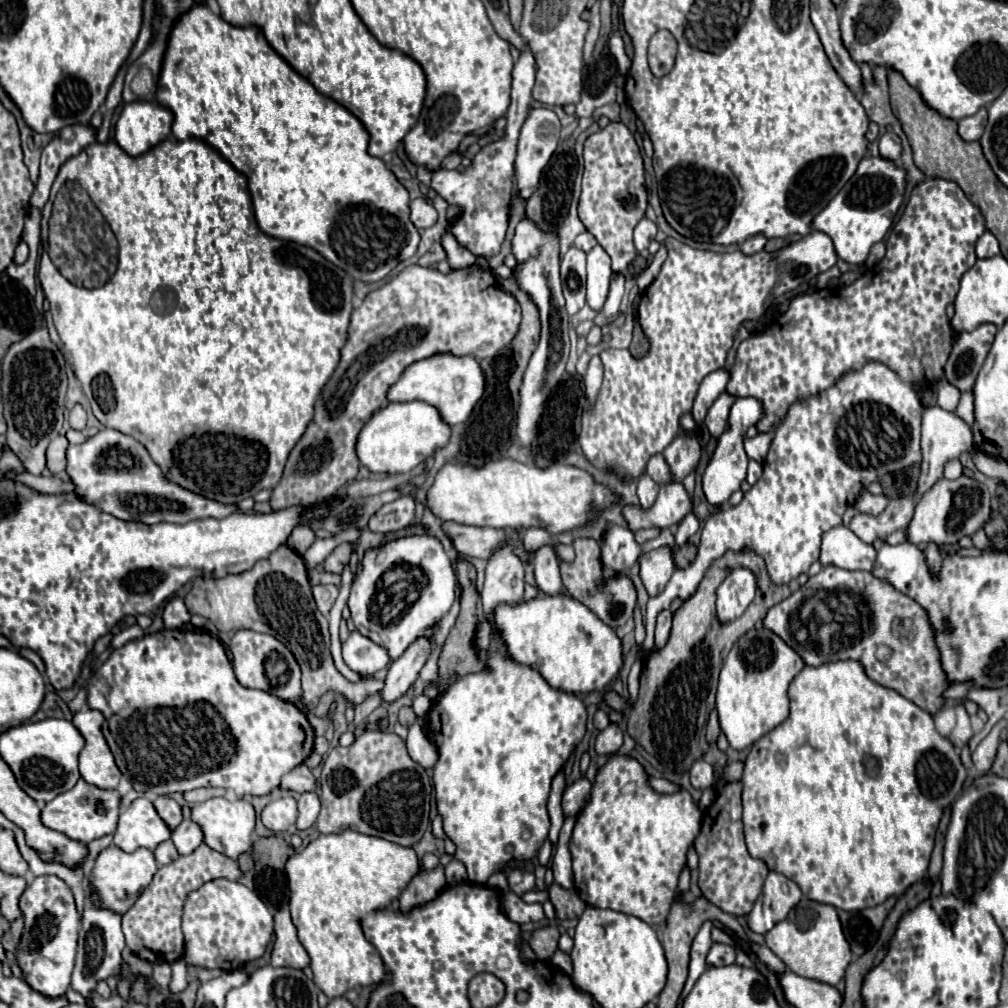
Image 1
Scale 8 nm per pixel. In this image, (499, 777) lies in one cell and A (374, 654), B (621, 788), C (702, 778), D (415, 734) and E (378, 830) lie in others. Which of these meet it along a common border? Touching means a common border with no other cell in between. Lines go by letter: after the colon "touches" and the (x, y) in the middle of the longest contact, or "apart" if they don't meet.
A: apart
B: apart
C: apart
D: touches (431, 741)
E: touches (432, 785)

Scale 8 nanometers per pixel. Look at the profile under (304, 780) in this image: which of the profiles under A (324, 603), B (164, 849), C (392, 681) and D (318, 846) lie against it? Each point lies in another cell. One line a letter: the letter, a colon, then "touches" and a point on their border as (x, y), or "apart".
A: apart
B: apart
C: apart
D: apart

